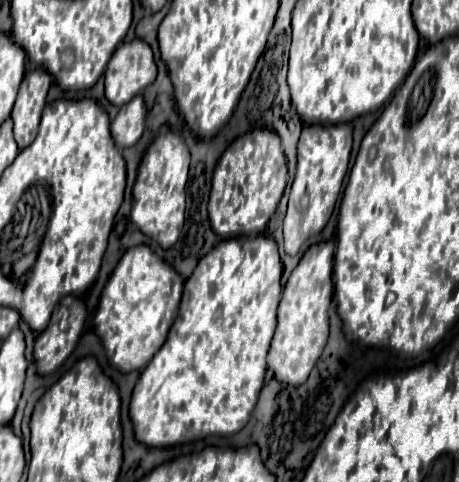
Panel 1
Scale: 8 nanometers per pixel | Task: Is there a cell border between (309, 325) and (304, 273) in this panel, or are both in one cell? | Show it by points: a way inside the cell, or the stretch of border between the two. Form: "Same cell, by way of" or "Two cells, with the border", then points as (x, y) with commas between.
Same cell, by way of (308, 313)

